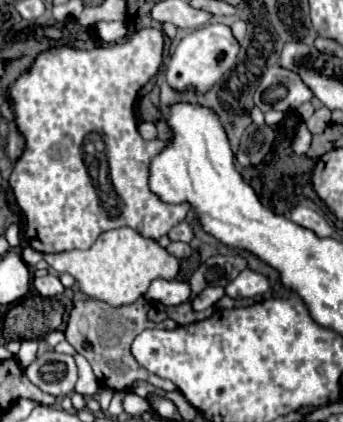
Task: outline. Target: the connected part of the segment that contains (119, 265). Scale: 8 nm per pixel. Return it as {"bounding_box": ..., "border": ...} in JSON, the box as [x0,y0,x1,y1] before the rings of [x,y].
{"bounding_box":[44,227,180,305],"border":[[[120,227],[102,233],[90,249],[72,249],[54,255],[44,255],[48,265],[58,273],[70,273],[78,281],[82,293],[108,305],[128,305],[144,295],[152,279],[174,279],[180,269],[180,261],[170,255],[158,241],[142,237],[130,227]]]}

